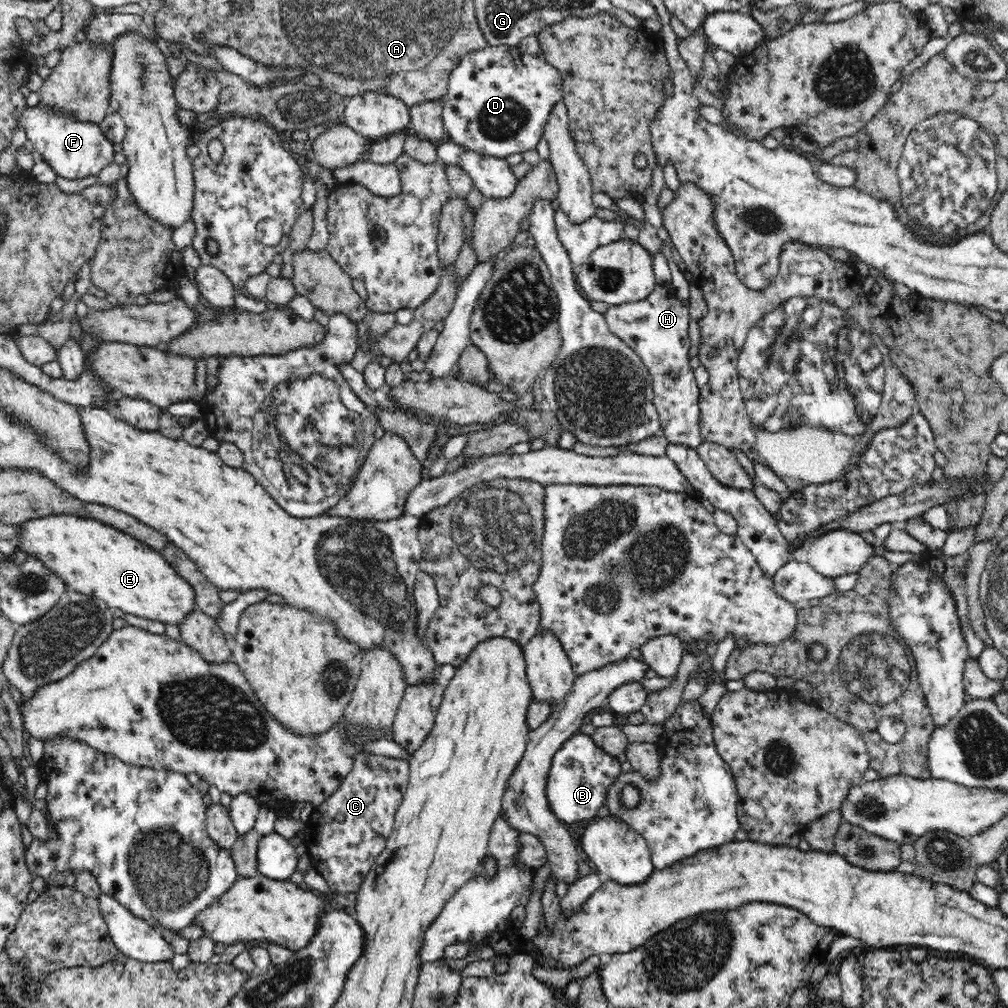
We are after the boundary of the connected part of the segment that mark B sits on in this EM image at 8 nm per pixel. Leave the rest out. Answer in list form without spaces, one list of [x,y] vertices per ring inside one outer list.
[[[578,730],[556,751],[546,778],[546,796],[550,810],[562,823],[595,819],[598,810],[606,803],[610,785],[621,773],[620,762],[602,750],[592,736]]]

